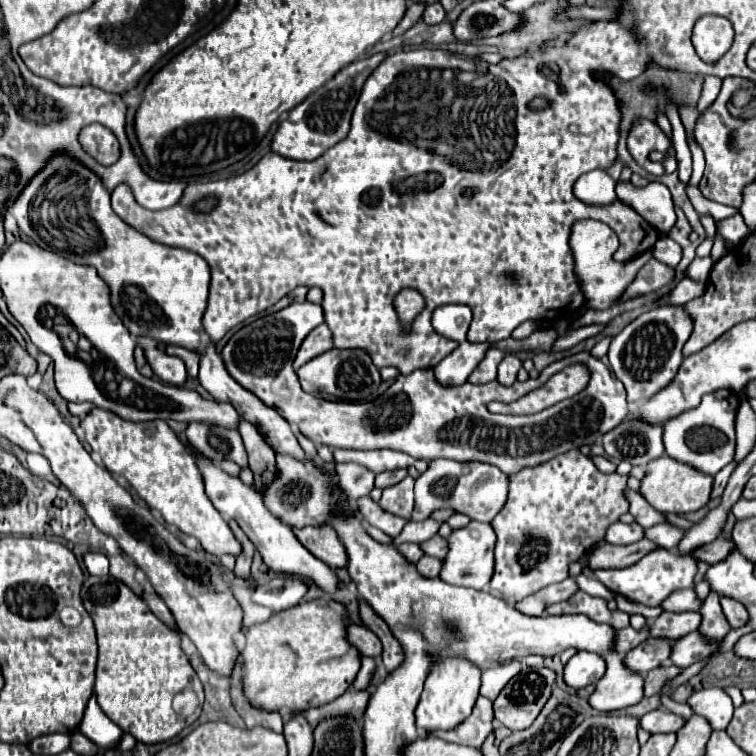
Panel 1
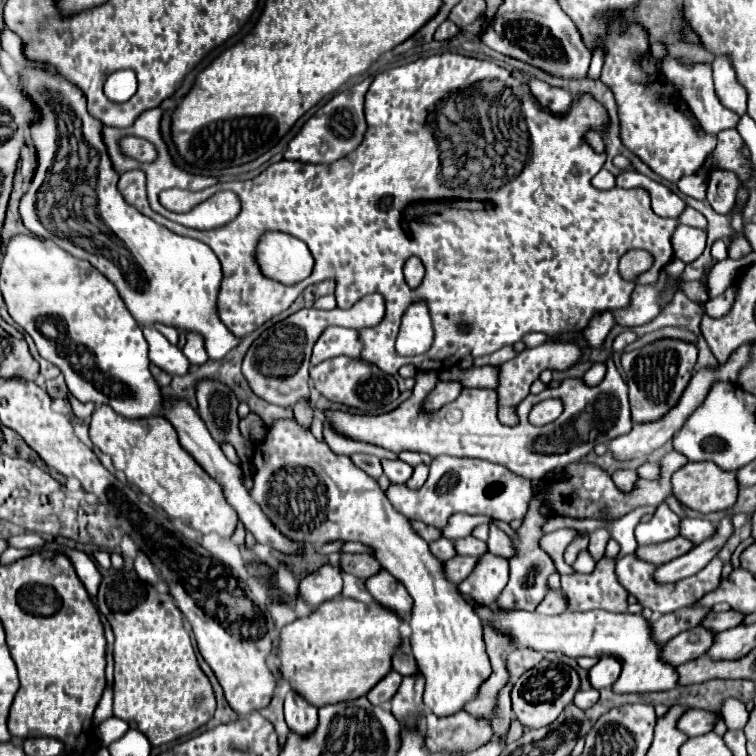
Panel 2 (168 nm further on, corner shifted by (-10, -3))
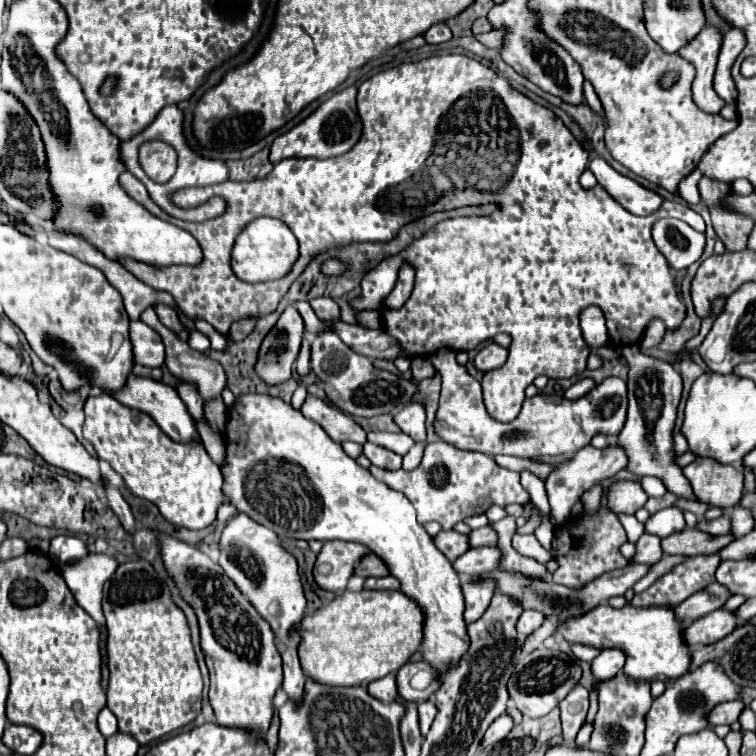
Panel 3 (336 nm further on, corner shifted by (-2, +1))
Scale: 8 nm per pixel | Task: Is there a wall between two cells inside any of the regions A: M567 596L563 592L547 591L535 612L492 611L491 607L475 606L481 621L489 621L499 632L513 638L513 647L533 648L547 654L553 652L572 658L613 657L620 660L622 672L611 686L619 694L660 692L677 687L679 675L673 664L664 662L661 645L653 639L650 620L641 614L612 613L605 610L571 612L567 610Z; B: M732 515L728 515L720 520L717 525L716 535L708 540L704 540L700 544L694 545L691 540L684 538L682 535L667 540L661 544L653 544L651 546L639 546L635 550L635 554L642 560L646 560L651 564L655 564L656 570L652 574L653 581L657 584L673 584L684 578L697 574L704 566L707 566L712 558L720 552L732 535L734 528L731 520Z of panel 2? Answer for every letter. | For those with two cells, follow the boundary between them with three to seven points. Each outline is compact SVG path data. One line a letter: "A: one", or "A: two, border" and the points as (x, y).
A: two, border (567, 610), (553, 615), (535, 612)
B: two, border (695, 546), (674, 559), (660, 563), (657, 566)

